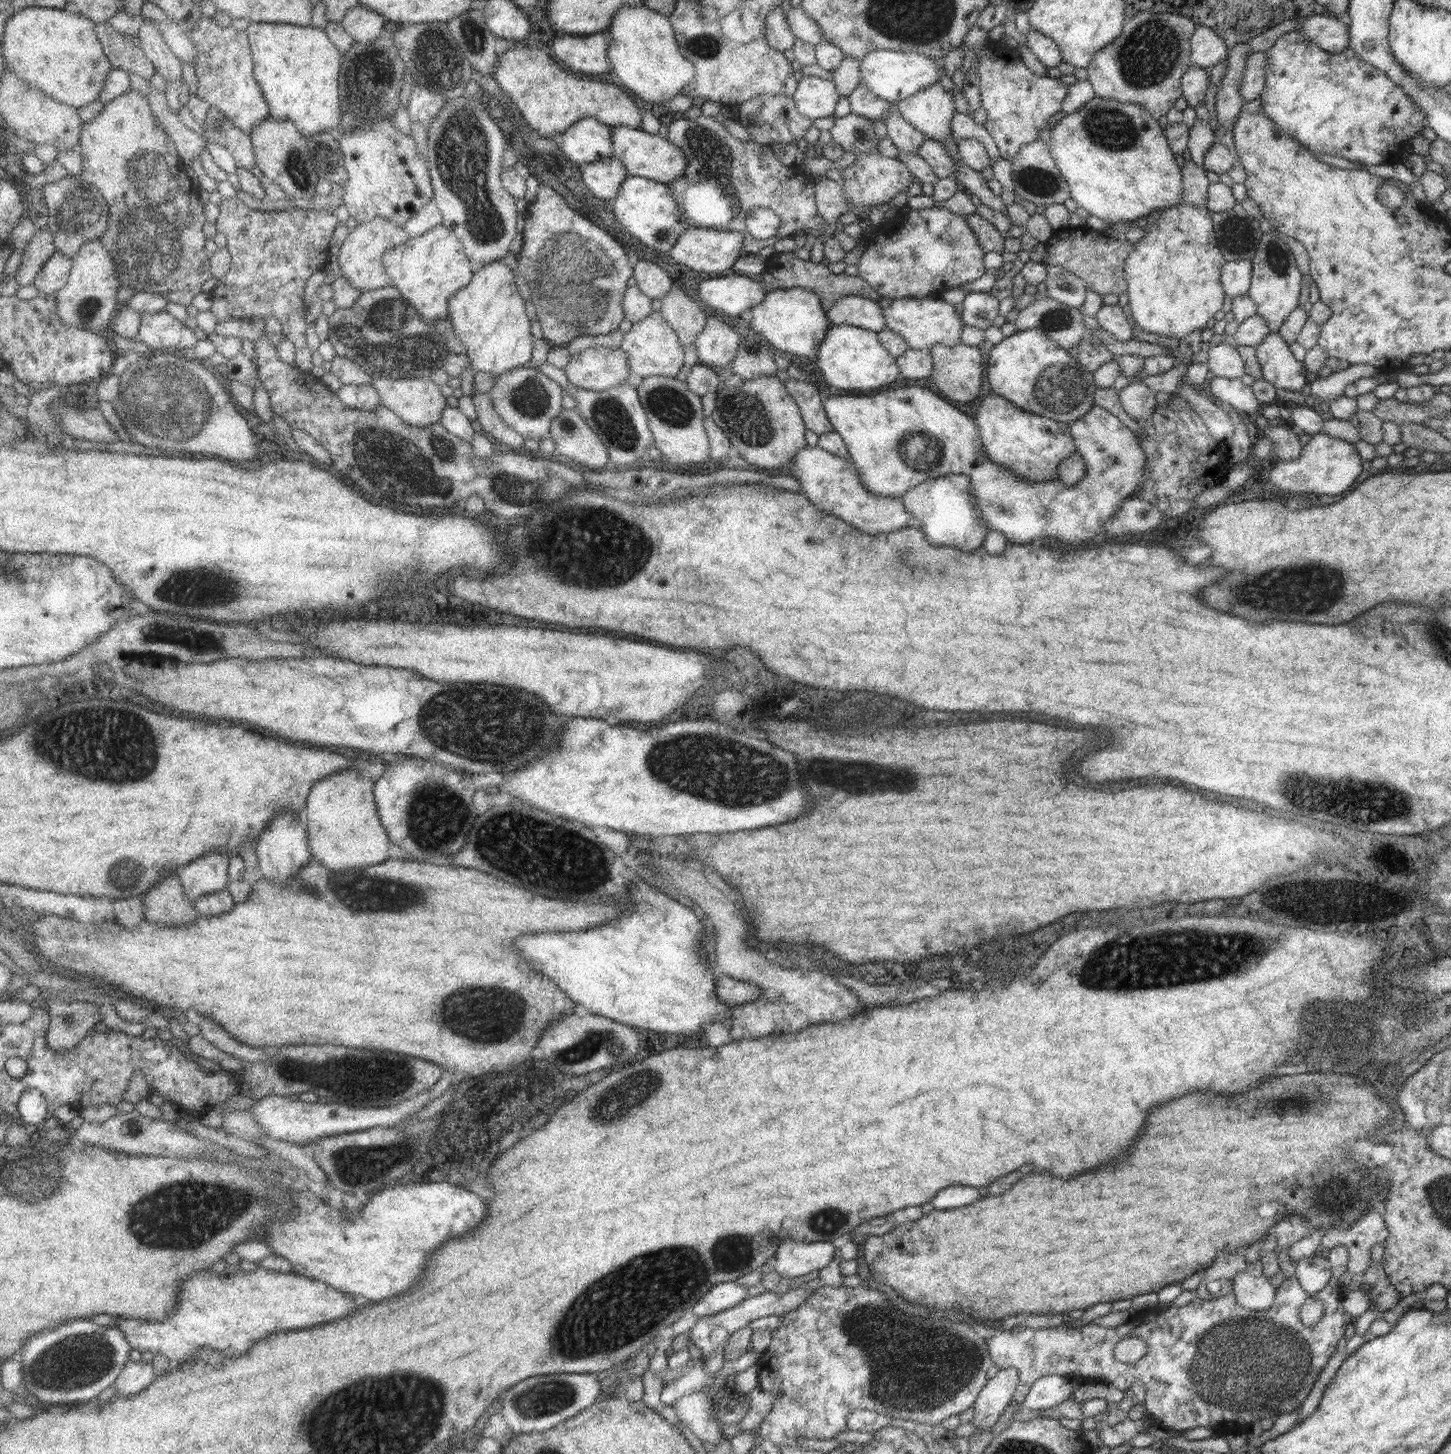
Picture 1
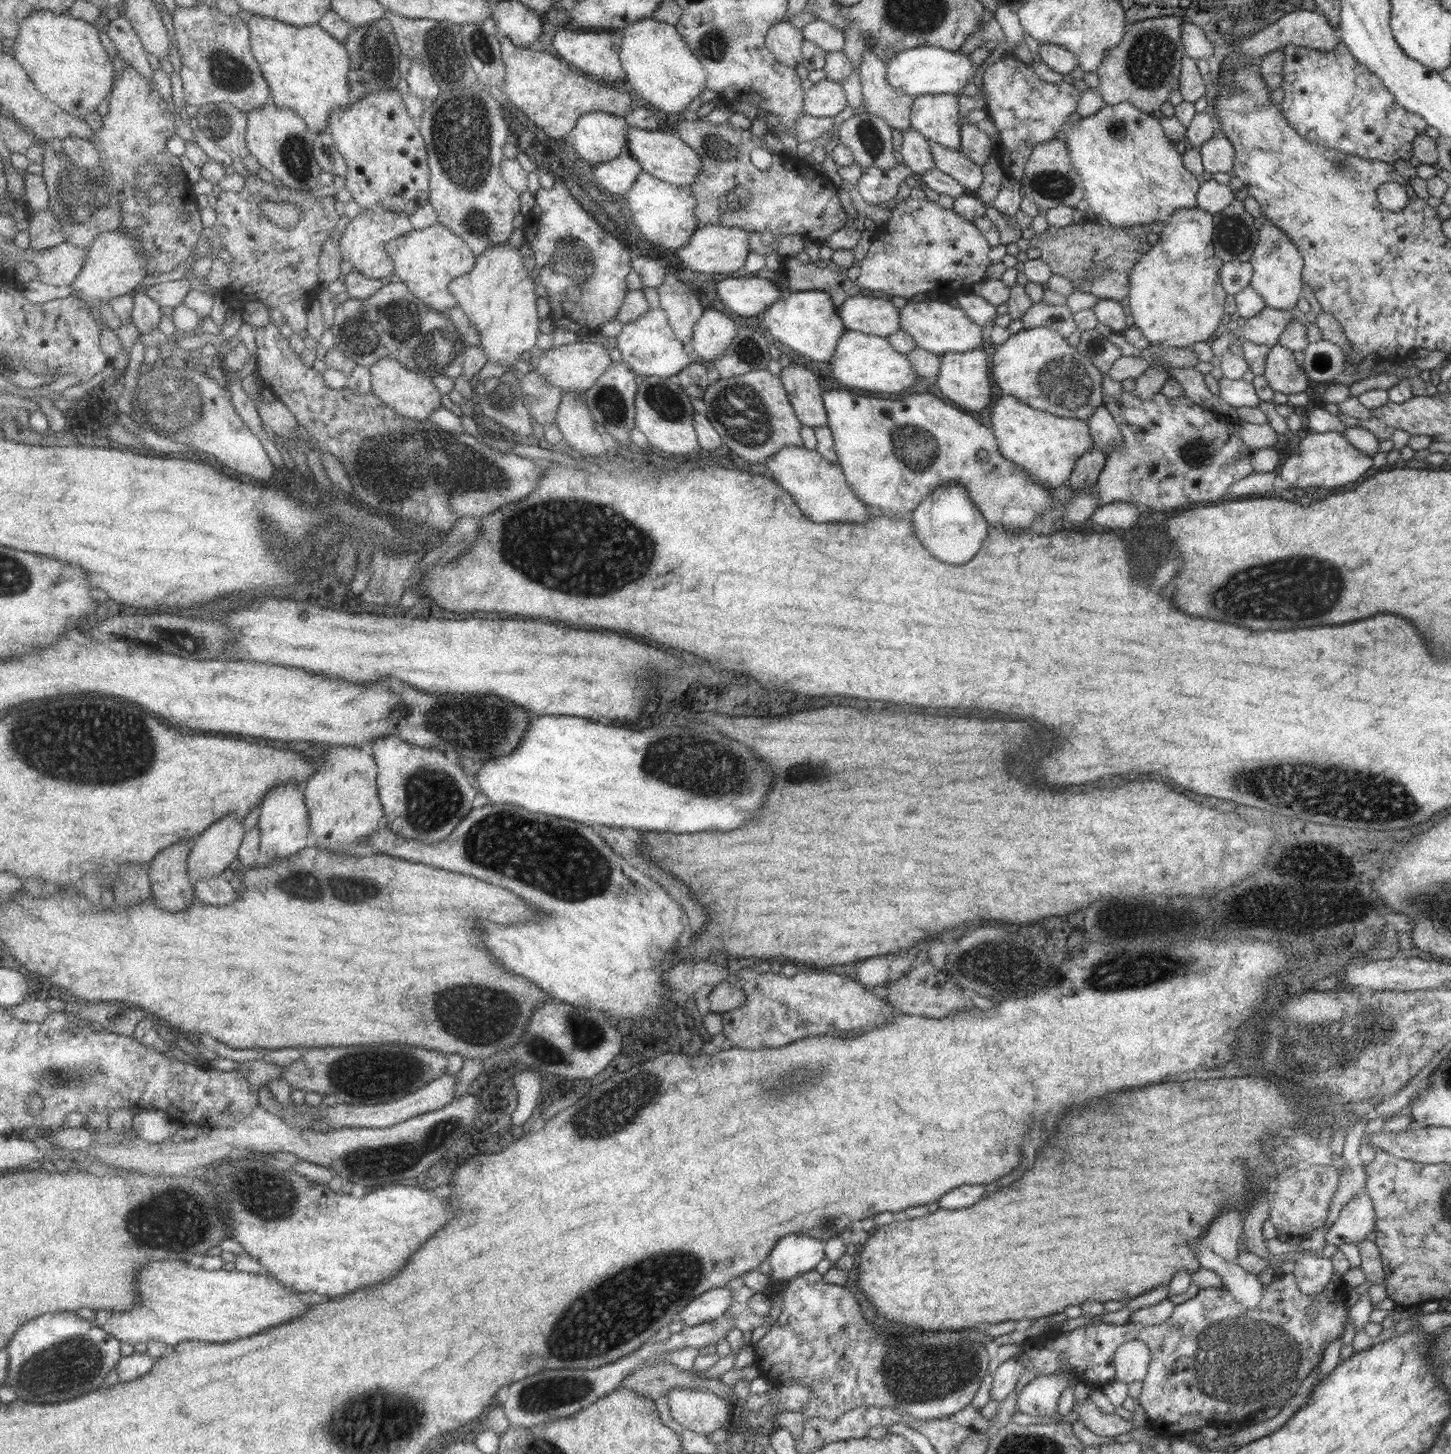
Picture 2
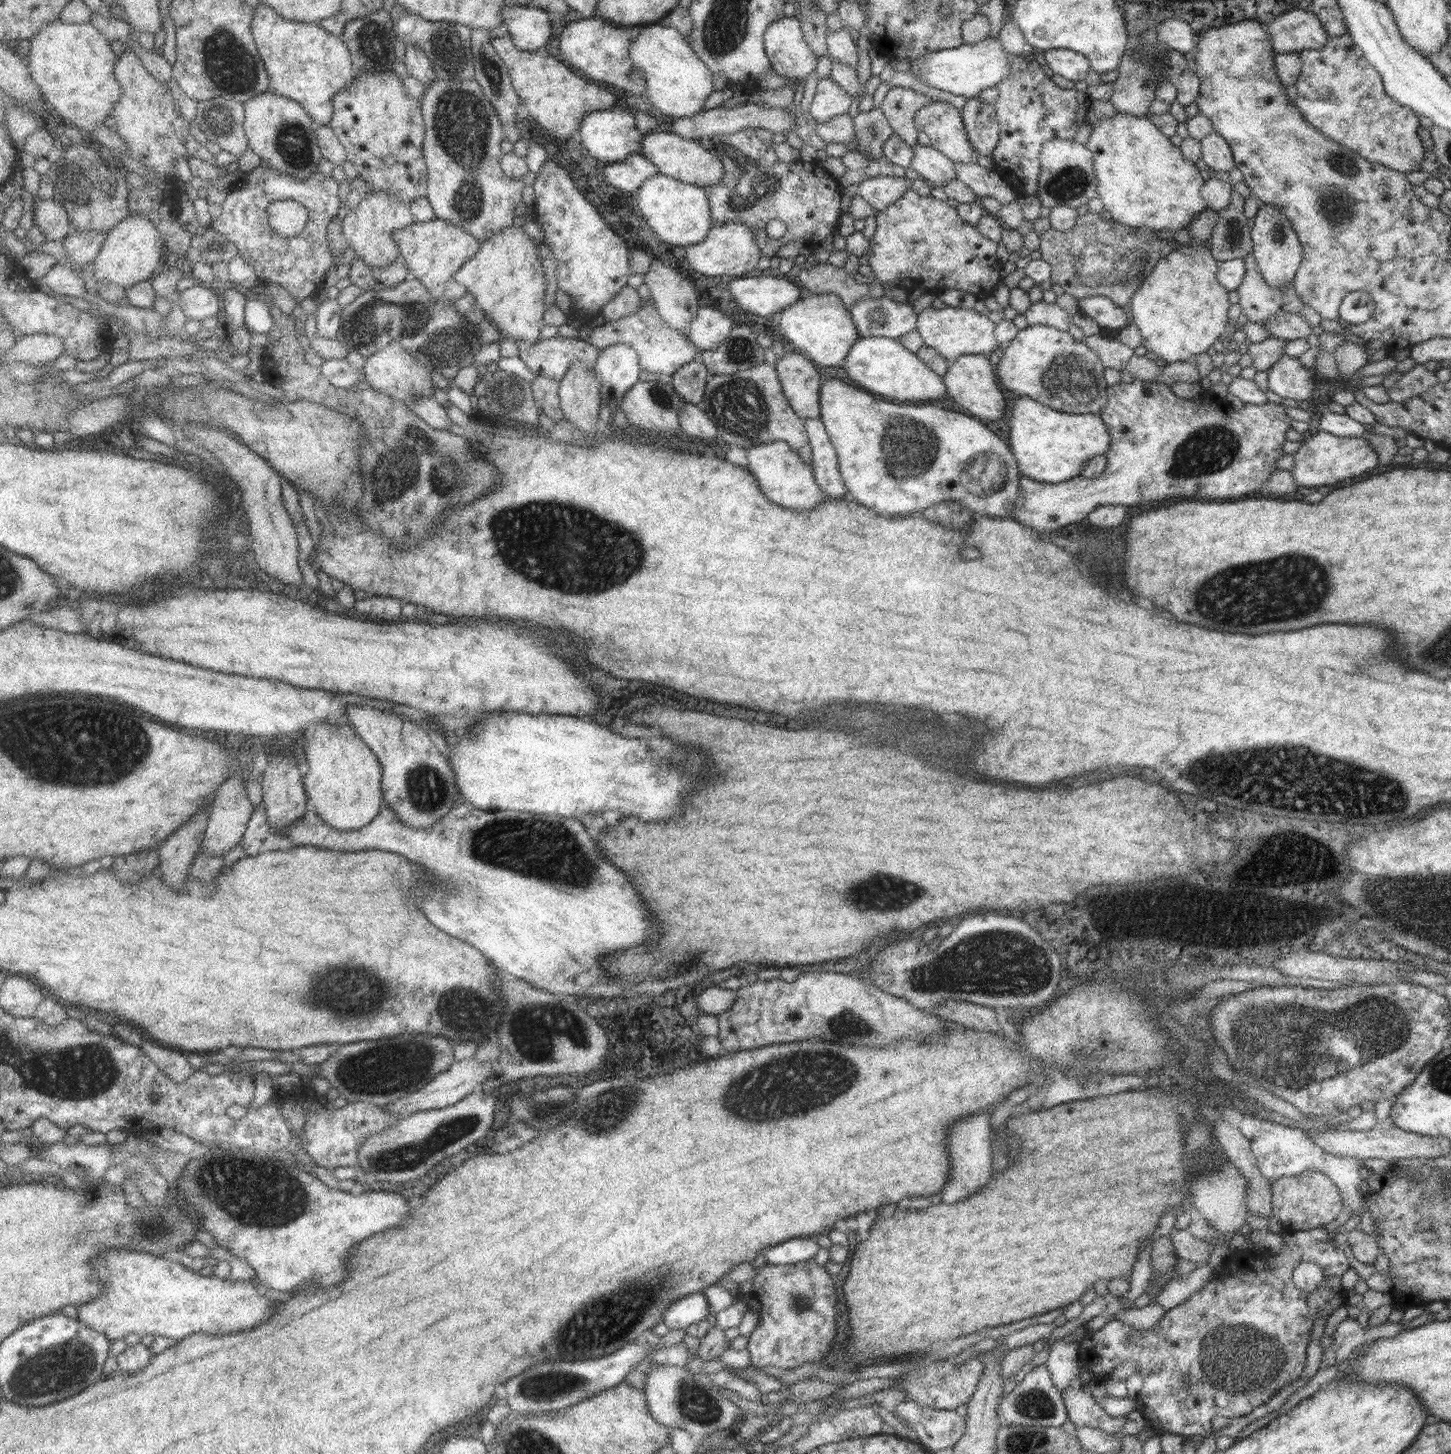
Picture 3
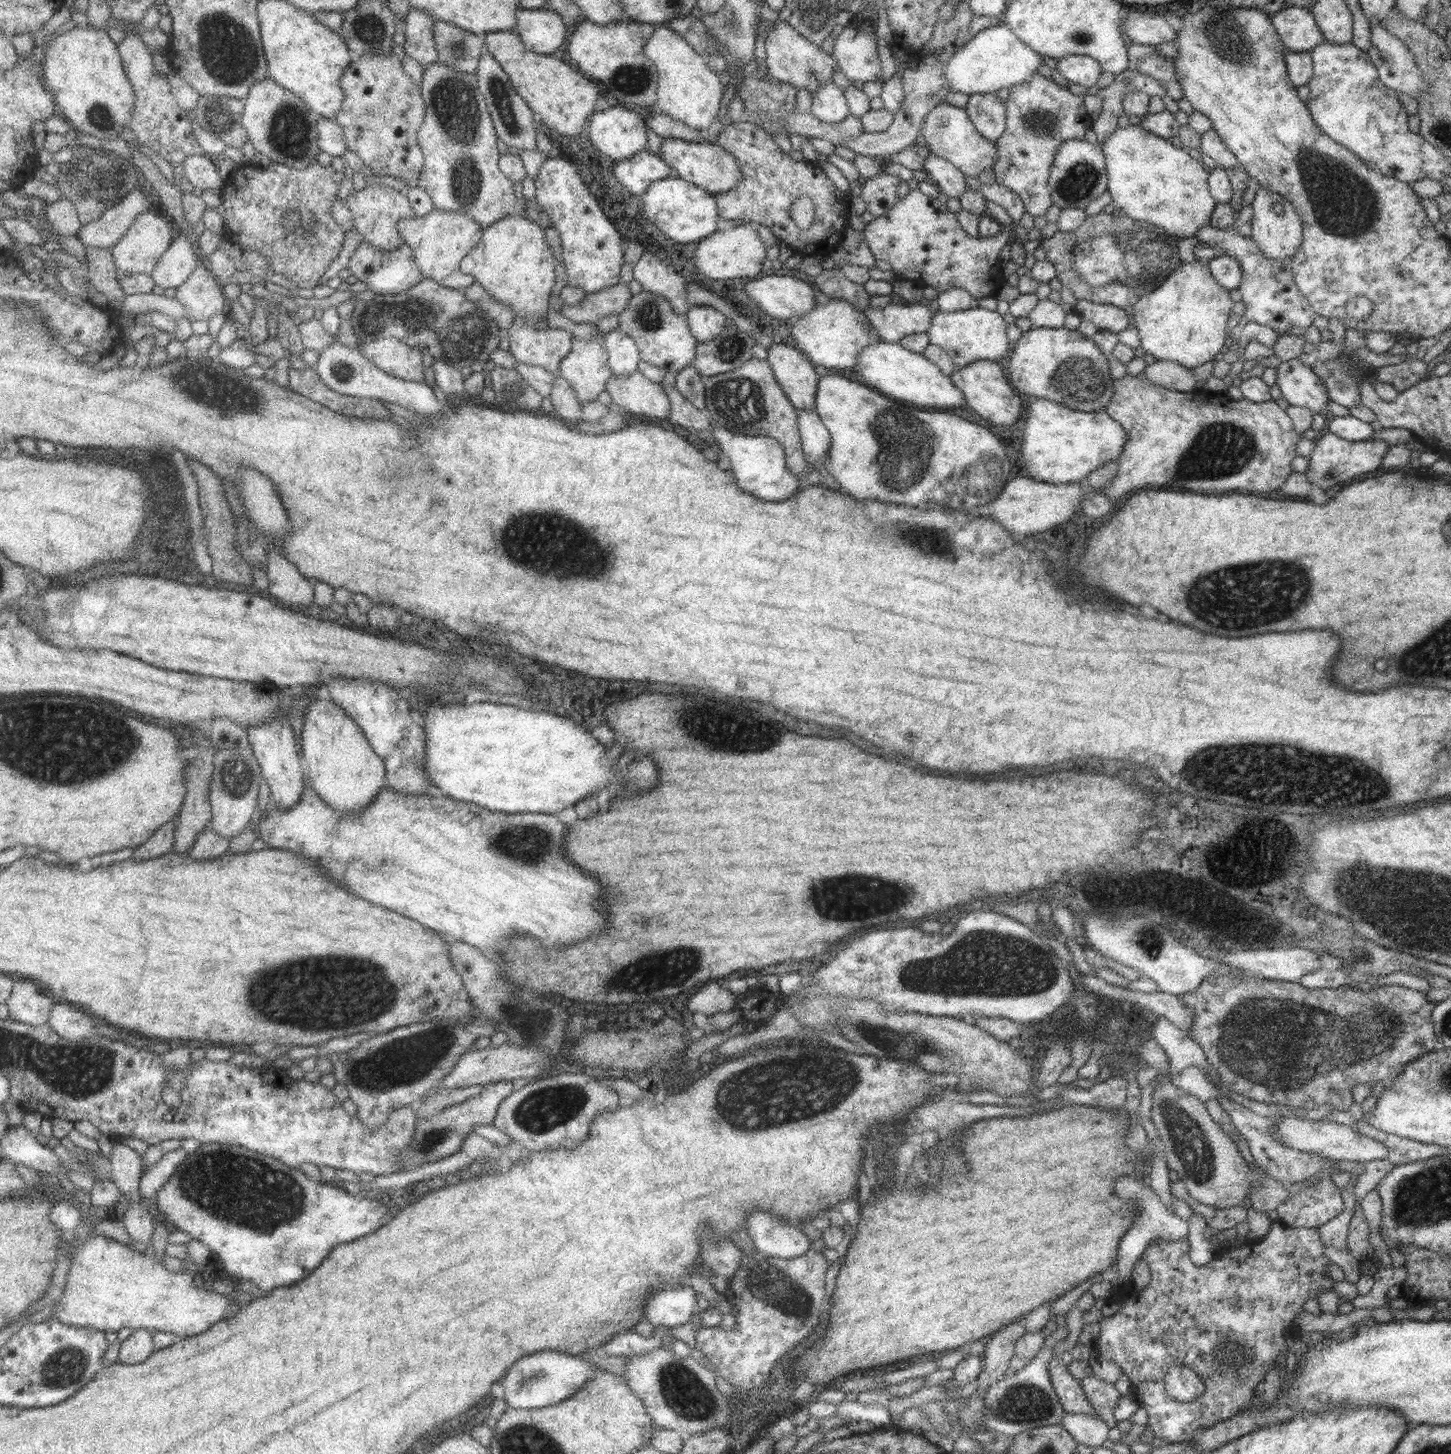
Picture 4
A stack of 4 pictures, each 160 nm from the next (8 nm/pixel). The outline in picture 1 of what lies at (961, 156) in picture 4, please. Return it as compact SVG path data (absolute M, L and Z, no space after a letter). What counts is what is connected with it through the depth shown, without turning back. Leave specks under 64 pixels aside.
M937 82L897 101L895 105L899 114L924 138L943 143L947 137L953 137L949 127L949 121L955 114L952 95Z

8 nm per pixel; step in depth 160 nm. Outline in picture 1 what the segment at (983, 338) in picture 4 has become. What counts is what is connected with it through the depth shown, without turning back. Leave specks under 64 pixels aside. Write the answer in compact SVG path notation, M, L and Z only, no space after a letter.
M895 298L891 303L882 308L886 328L898 334L913 350L925 350L934 344L955 346L959 344L961 328L964 323L955 313L952 304L943 299L921 298Z

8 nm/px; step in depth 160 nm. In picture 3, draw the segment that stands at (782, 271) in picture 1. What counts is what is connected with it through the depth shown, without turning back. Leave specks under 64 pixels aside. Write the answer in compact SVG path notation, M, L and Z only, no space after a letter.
M827 262L801 269L796 276L797 285L804 294L833 294L848 309L860 300L884 297L883 288L877 281L855 282L843 267L835 267Z

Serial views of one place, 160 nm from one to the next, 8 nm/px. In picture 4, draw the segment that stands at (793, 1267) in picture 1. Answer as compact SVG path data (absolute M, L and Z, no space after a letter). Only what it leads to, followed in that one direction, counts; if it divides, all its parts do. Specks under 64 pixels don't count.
M761 1210L744 1218L746 1233L758 1253L777 1258L795 1258L810 1248L811 1241L799 1230L775 1213Z

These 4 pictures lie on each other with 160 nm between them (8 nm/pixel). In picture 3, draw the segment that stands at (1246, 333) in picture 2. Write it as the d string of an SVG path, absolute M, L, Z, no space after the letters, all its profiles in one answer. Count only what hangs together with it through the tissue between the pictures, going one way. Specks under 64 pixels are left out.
M1278 312L1263 325L1271 336L1283 340L1306 339L1311 334L1311 326L1294 312Z

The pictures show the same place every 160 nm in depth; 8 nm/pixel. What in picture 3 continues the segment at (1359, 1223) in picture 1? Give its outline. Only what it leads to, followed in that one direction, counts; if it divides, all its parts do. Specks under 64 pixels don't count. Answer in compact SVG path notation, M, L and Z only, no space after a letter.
M1243 1115L1237 1124L1240 1133L1250 1142L1250 1149L1256 1158L1260 1173L1270 1182L1275 1182L1283 1176L1297 1176L1305 1171L1317 1171L1327 1175L1335 1184L1342 1198L1343 1208L1351 1214L1362 1213L1363 1184L1359 1173L1361 1162L1357 1158L1335 1156L1323 1152L1315 1142L1311 1142L1307 1131L1298 1128L1285 1127L1272 1121L1263 1120L1253 1115Z

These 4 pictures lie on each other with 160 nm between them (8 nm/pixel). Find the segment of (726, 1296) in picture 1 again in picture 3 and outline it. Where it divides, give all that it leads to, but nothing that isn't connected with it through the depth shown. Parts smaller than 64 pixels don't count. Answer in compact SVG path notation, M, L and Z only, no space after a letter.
M701 1292L688 1294L672 1302L663 1312L661 1322L671 1329L686 1329L689 1324L705 1319L708 1304Z

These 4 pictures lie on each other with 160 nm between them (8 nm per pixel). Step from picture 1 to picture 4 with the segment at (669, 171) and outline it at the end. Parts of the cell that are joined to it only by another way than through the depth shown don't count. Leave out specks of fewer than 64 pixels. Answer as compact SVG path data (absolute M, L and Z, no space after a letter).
M667 138L661 143L661 149L655 153L673 170L673 175L701 187L705 192L725 194L739 184L742 174L735 157L727 154L721 146L708 142L689 142L681 138Z

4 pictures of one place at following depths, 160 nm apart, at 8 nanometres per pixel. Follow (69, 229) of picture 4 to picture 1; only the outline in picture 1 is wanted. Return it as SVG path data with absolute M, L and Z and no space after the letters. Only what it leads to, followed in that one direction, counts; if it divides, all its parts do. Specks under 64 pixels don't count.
M50 226L36 228L30 243L25 247L23 261L15 273L17 283L21 287L35 285L37 275L57 251L55 237Z

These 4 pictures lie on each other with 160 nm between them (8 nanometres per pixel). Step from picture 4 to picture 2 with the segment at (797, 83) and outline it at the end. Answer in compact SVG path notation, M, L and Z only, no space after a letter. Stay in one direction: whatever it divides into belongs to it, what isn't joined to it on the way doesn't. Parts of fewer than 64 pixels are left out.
M777 22L765 34L764 44L781 65L794 68L801 63L803 36L789 22Z

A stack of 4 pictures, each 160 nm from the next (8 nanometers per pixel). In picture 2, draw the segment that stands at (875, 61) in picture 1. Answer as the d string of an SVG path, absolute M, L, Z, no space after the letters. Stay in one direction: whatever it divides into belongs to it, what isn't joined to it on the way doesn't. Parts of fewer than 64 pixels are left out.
M919 46L902 50L885 63L885 82L897 92L911 96L924 94L959 95L967 83L978 83L983 65L973 66L969 55L949 52L935 46Z

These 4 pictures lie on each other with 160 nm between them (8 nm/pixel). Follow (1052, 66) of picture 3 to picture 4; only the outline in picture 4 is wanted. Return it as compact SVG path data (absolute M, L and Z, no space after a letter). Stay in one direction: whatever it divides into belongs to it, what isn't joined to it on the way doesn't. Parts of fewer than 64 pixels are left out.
M1070 54L1056 60L1055 68L1070 85L1094 89L1102 70L1089 56Z

